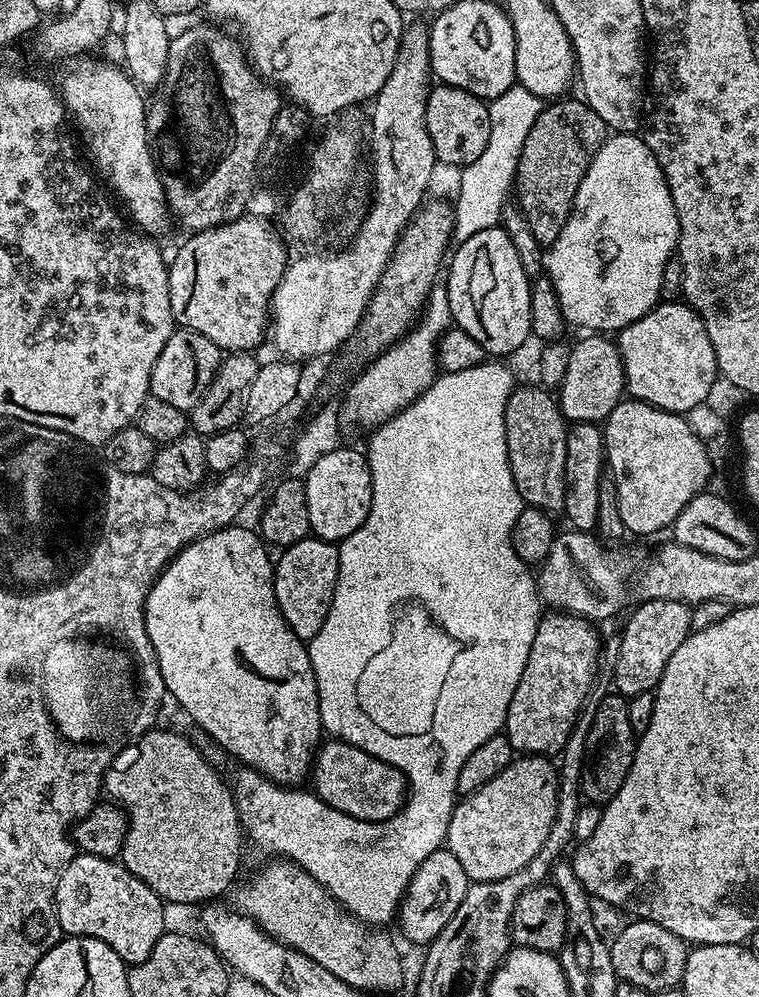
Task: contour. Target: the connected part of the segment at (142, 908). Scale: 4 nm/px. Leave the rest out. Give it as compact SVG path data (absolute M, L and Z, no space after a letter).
M76 854L58 878L56 917L61 933L98 938L129 966L146 962L158 938L164 936L164 908L165 901L115 859Z

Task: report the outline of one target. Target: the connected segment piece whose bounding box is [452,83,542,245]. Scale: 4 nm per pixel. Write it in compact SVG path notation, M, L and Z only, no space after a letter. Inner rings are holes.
M518 83L488 104L490 139L486 141L486 150L482 150L482 155L458 172L460 189L456 192L452 213L452 238L457 245L501 223L516 182L516 170L512 166L520 160L522 146L526 146L526 134L530 134L530 126L534 126L541 107L540 97L530 94L530 90ZM504 164L508 164L508 168L504 168Z

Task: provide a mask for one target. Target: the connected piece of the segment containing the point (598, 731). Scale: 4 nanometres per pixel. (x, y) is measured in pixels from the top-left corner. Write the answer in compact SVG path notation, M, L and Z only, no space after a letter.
M604 694L599 697L600 705L596 708L596 713L592 716L592 721L588 724L588 733L584 736L584 769L578 775L580 790L583 799L593 804L605 805L611 800L614 794L626 782L626 774L630 774L632 759L636 753L636 742L638 734L630 726L630 714L628 713L628 700L619 694Z

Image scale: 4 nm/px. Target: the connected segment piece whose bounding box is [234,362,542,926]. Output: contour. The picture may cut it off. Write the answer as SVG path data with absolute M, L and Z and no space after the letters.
M485 362L470 370L444 372L437 375L432 385L413 404L406 405L402 411L394 414L369 435L372 437L368 440L366 455L372 471L370 514L366 522L358 526L358 530L354 530L354 534L339 541L338 582L334 590L330 614L326 614L326 622L322 622L322 630L318 630L318 634L314 634L314 638L307 641L310 666L314 666L314 678L318 686L321 729L329 737L342 739L348 744L366 750L366 754L382 762L393 764L408 781L408 795L404 801L404 807L390 819L375 822L348 822L344 823L348 825L344 825L335 824L332 820L308 820L307 810L300 804L292 804L293 789L291 787L278 786L261 772L255 772L253 768L237 767L234 795L236 809L240 815L240 826L247 843L253 844L258 851L265 852L268 858L291 860L293 864L309 872L327 892L335 897L338 903L347 908L356 919L369 926L388 926L384 924L390 922L392 924L397 919L401 900L398 899L396 890L392 890L392 894L388 892L388 896L372 896L368 890L364 890L364 896L356 896L356 890L352 890L352 848L356 848L358 852L358 848L368 846L368 842L372 844L376 842L378 846L378 840L386 842L394 836L404 838L416 828L426 828L426 832L430 834L430 840L434 842L434 849L408 848L406 844L402 848L396 848L394 844L384 846L384 856L386 854L394 856L394 852L400 852L402 862L396 860L398 864L416 864L420 867L426 860L426 854L434 854L435 851L445 847L450 818L458 803L456 790L458 774L461 773L466 758L470 758L470 754L474 754L478 746L485 744L491 736L497 735L503 729L504 719L510 710L510 698L514 698L514 690L518 690L522 670L526 670L526 658L530 658L530 646L534 646L534 634L540 625L542 601L536 586L536 576L533 569L525 564L522 558L518 558L511 541L514 522L518 522L518 514L522 507L520 491L514 482L514 474L510 470L506 446L506 404L514 387L512 378L514 379L513 369L504 362Z

